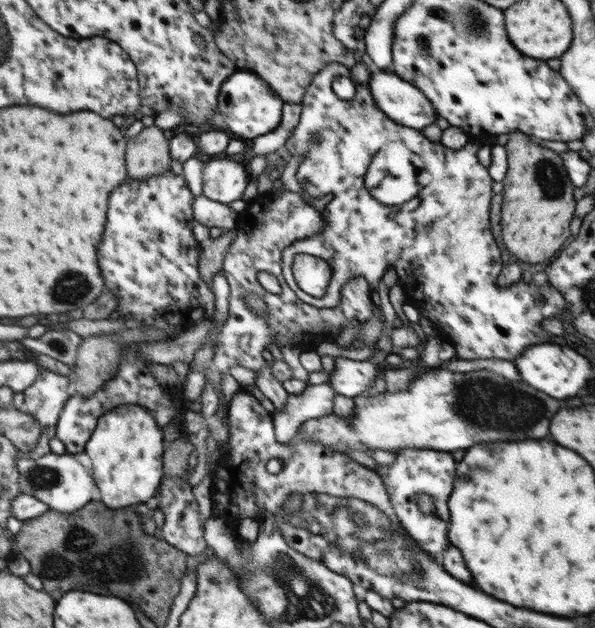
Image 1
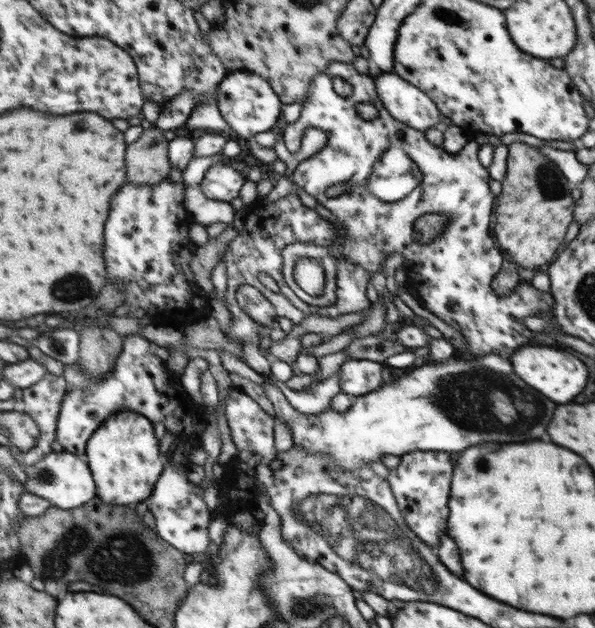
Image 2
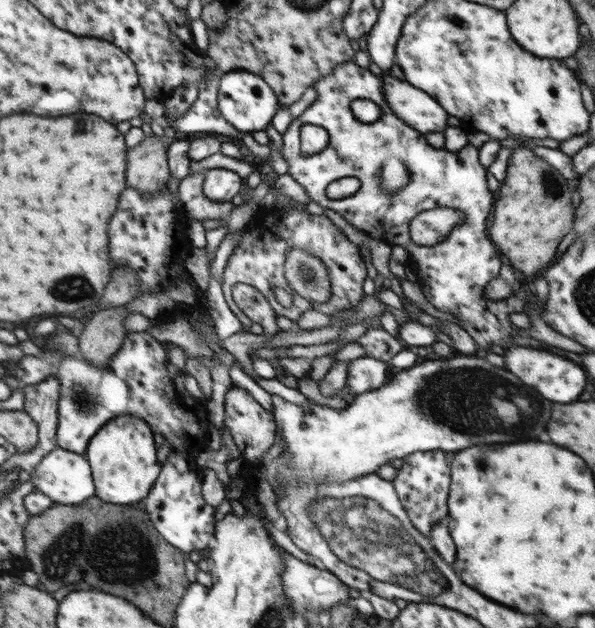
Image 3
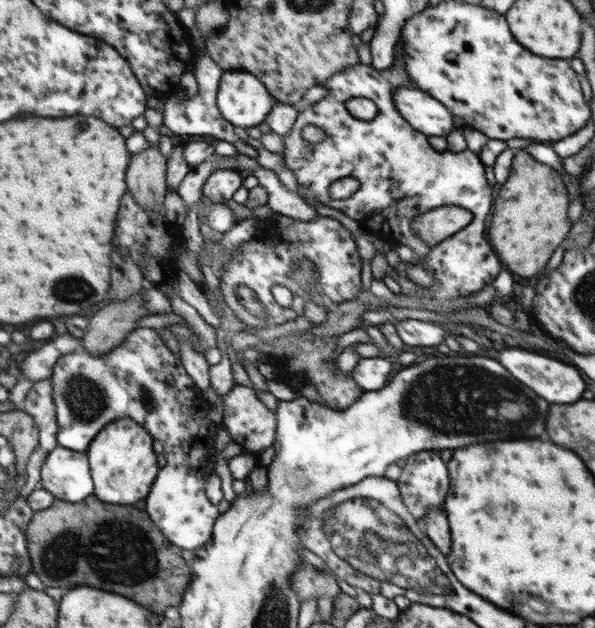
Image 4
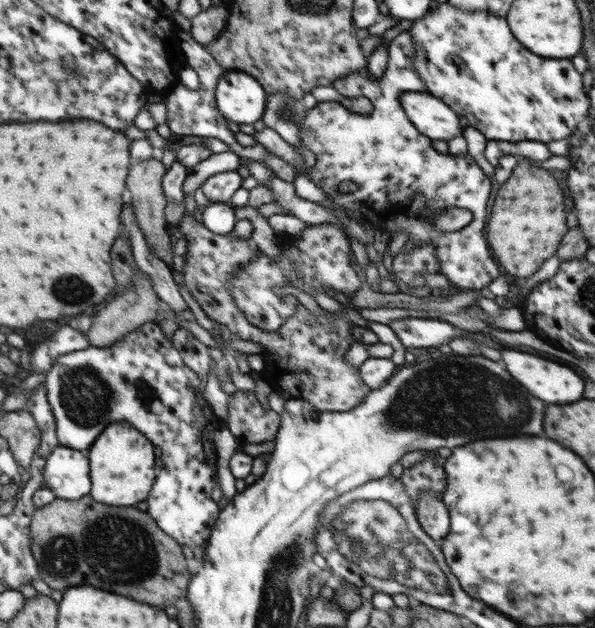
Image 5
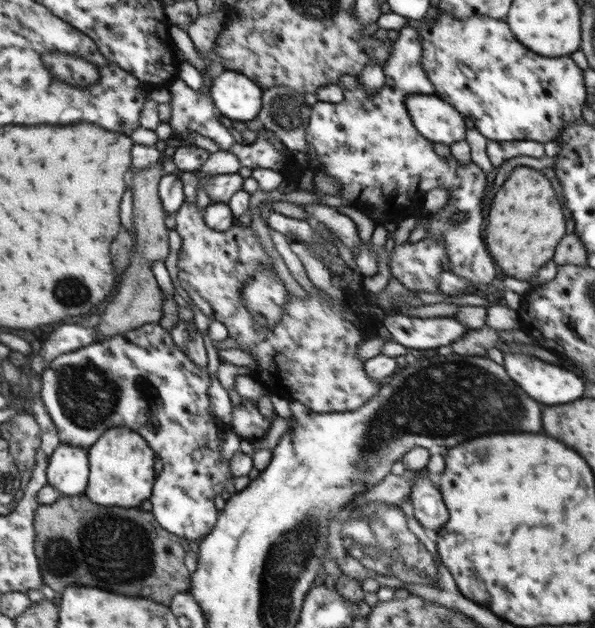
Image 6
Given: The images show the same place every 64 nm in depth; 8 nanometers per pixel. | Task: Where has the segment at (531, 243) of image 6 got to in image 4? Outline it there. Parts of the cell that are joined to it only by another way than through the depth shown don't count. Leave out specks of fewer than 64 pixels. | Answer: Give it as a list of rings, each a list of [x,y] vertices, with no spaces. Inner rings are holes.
[[[522,149],[515,153],[510,176],[501,184],[498,197],[494,200],[492,224],[488,228],[490,244],[500,254],[506,268],[523,277],[534,278],[542,272],[548,264],[546,260],[570,232],[570,202],[568,190],[557,171],[538,162]]]

